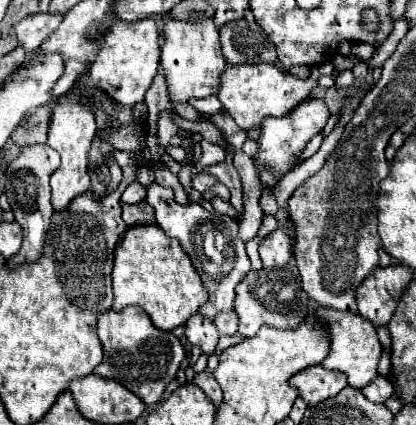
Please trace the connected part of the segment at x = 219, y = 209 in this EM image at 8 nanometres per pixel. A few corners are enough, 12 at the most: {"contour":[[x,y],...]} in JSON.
{"contour":[[215,197],[210,203],[217,214],[240,220],[237,212],[230,203]]}

